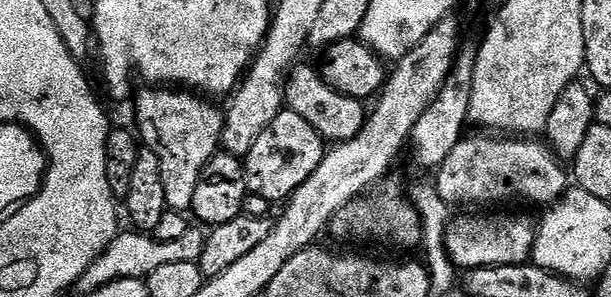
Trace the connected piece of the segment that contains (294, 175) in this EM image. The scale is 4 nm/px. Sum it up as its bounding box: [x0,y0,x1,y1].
[245,109,325,205]

